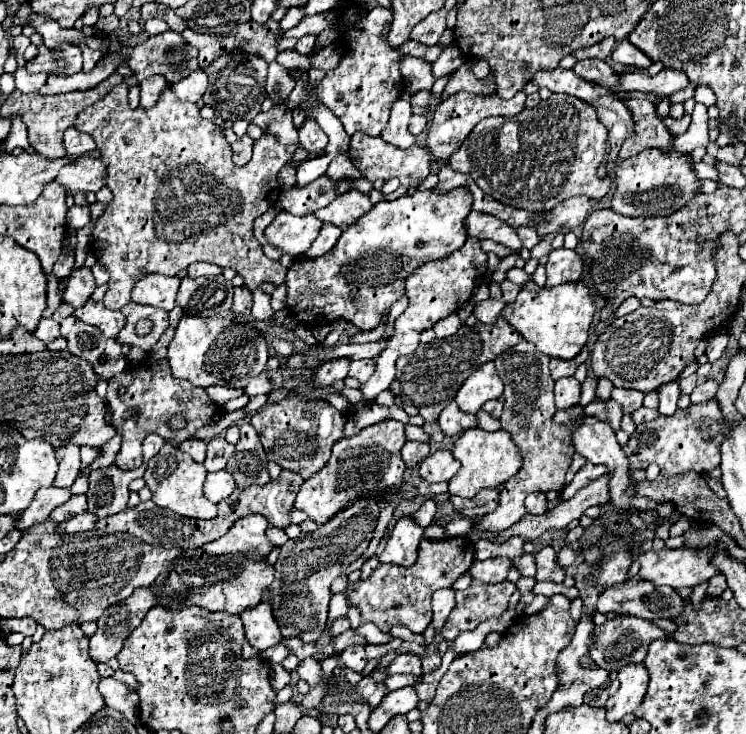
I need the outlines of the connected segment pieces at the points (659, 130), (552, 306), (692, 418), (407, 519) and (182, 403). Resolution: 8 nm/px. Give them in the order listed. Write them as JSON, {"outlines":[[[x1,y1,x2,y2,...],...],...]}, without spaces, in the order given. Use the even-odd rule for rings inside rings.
{"outlines":[[[626,100,624,104,634,114,636,134,634,134,634,138,624,142,624,146,618,154,620,160,632,158,646,148,658,148,660,152,674,152,672,134,668,132,668,128,664,128,662,120,656,116,652,102,648,102,648,100]],[[568,282,556,288,520,290,516,302,508,304,500,316,522,334,524,340,532,342,540,352,554,358,574,358,588,340,588,328,594,316,592,294,584,282]],[[716,400,704,404,690,404,688,408,678,408,672,416,658,416,648,424,636,426,630,440,622,446,628,456,632,470,642,470,650,464,658,464,664,476,674,476,680,472,708,472,720,464,720,442,726,438,730,424,724,420]],[[402,516,390,532,388,544,380,554,380,562,412,566,416,560,416,548,422,540,422,534,424,528,420,528,420,524,412,520,412,516]],[[148,358,144,364,142,362,138,364,138,368,134,370,132,382,126,388,126,394,120,396,116,392,110,392,108,402,112,408,112,424,118,430,122,430,122,448,118,450,116,460,114,460,114,464,120,470,132,470,132,468,142,466,144,436,160,434,162,438,180,444,182,440,188,440,198,428,212,424,212,422,220,420,220,416,222,416,222,408,212,404,212,400,206,396,204,388,194,388,192,384,174,378,170,372,168,360,152,360,152,358],[128,408,136,408,136,414,130,418,124,418,124,412],[176,416,184,416,184,420,186,420,186,426,182,430,170,428,170,422]]]}

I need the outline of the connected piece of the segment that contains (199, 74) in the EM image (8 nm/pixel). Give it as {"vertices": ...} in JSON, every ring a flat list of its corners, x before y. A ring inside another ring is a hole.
{"vertices":[[196,70,188,78,178,80,176,84,170,84,170,86,172,86,172,92,176,94,178,100,198,102,202,98,202,94,206,92,206,88,208,88,208,78,202,70]]}

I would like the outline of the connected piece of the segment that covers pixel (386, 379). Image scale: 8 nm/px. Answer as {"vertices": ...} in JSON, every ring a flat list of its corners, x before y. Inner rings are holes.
{"vertices":[[468,238,464,242,464,248,452,252,452,256,446,256,446,260,430,260,428,264,422,264,408,276,406,280,406,294,408,294,408,308,400,314,400,318,394,322,394,334,390,344,382,350,382,354,376,356,376,370,368,382,360,386,360,392,366,402,372,402,382,390,388,388,388,384,394,380,396,370,394,364,400,356,412,354,418,348,418,334,426,328,432,328,438,320,450,316,458,310,462,302,470,300,472,288,478,284,480,274,486,268,486,252,480,248,480,242,476,238]]}

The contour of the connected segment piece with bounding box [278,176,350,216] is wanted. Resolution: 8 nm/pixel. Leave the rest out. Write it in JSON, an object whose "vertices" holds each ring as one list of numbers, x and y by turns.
{"vertices":[[320,176,318,180,314,180,304,188,290,188,282,192,278,202,286,212,292,212,296,216,306,216,328,206,338,194,348,190,350,188,346,182,332,182,326,176]]}

